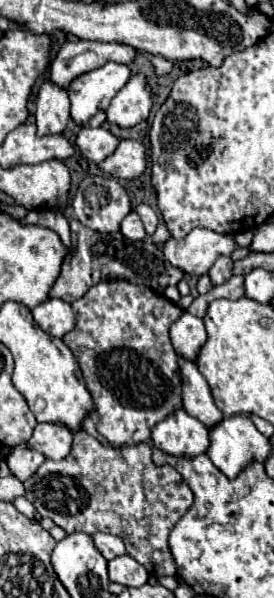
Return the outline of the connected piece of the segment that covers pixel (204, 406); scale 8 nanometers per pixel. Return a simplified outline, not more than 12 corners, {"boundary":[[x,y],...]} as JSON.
{"boundary":[[180,357],[184,411],[208,429],[224,419],[198,367]]}

